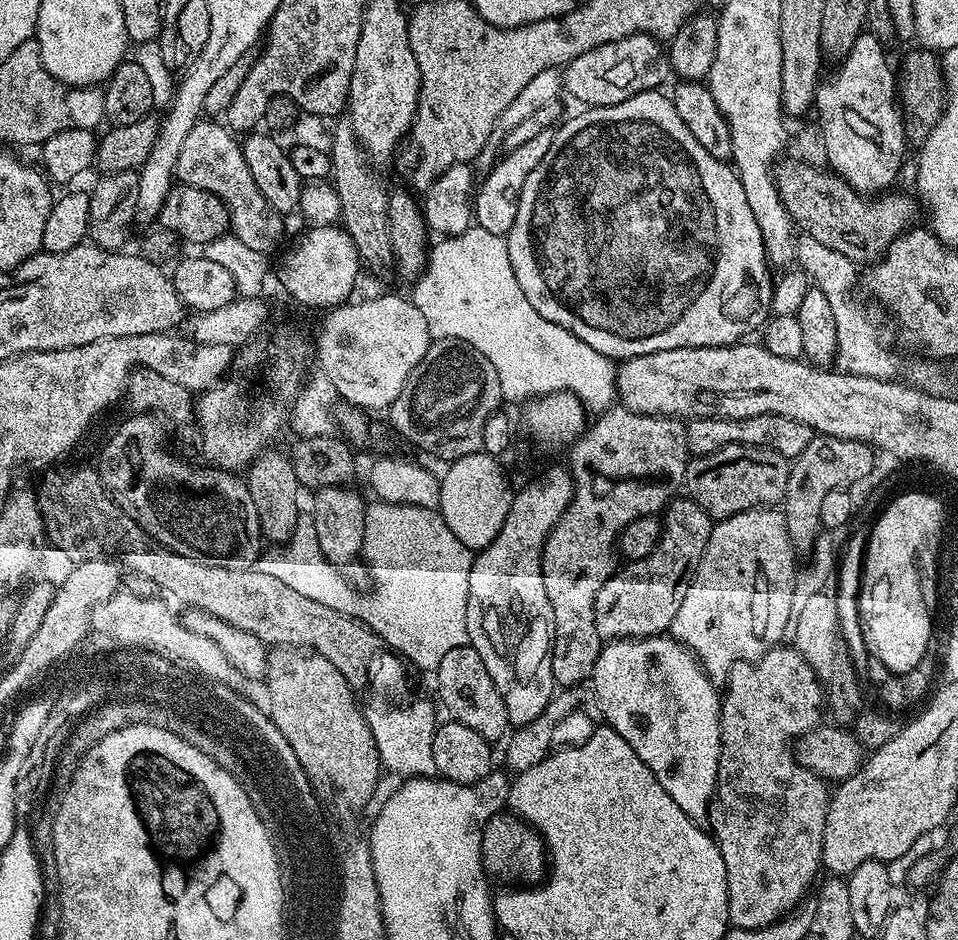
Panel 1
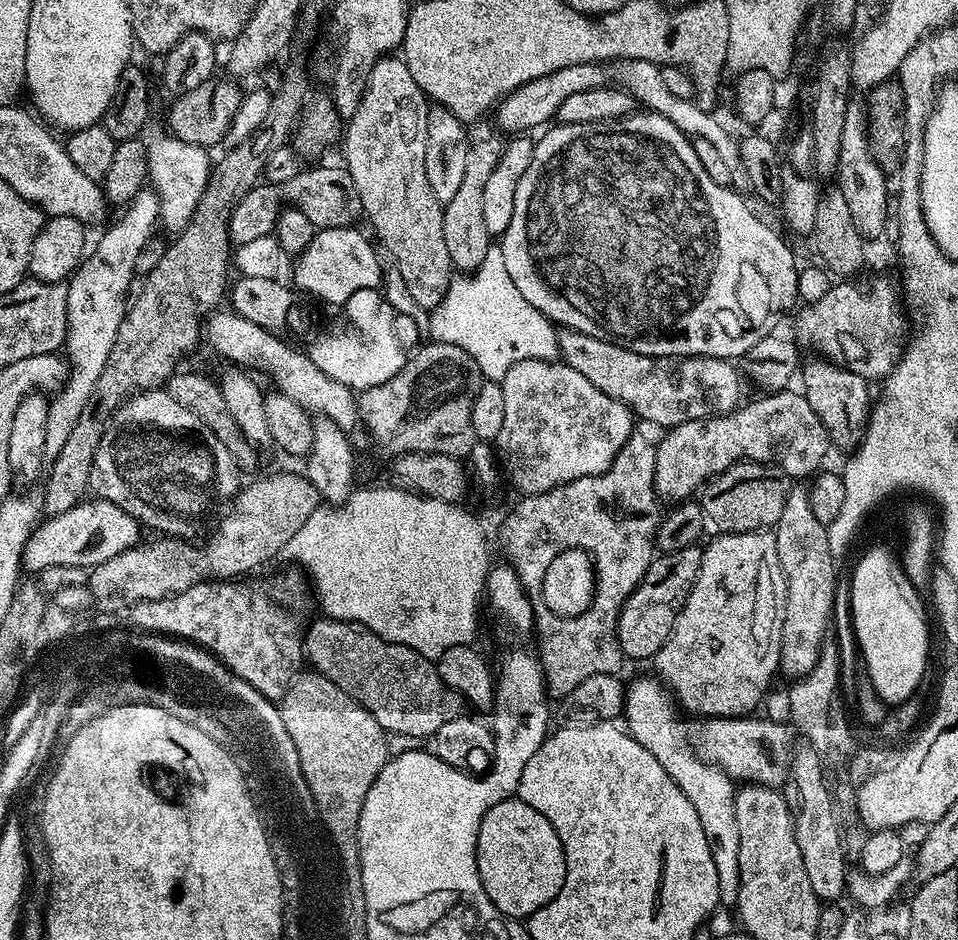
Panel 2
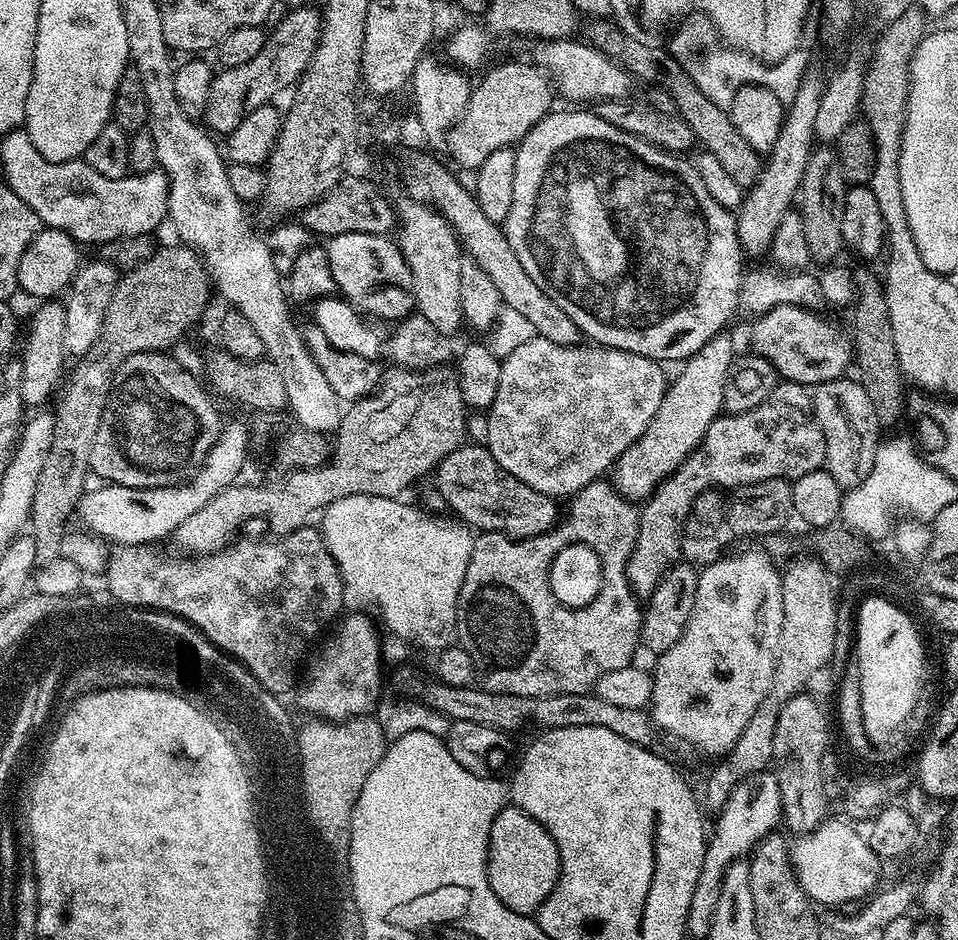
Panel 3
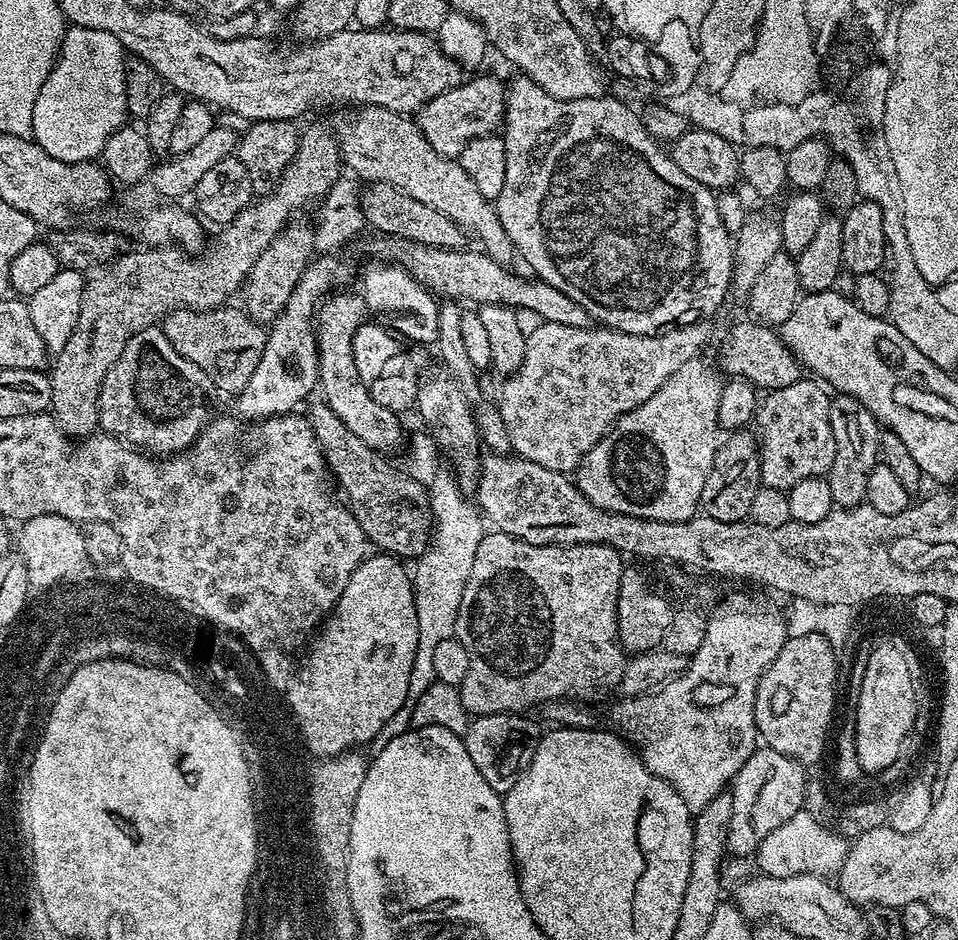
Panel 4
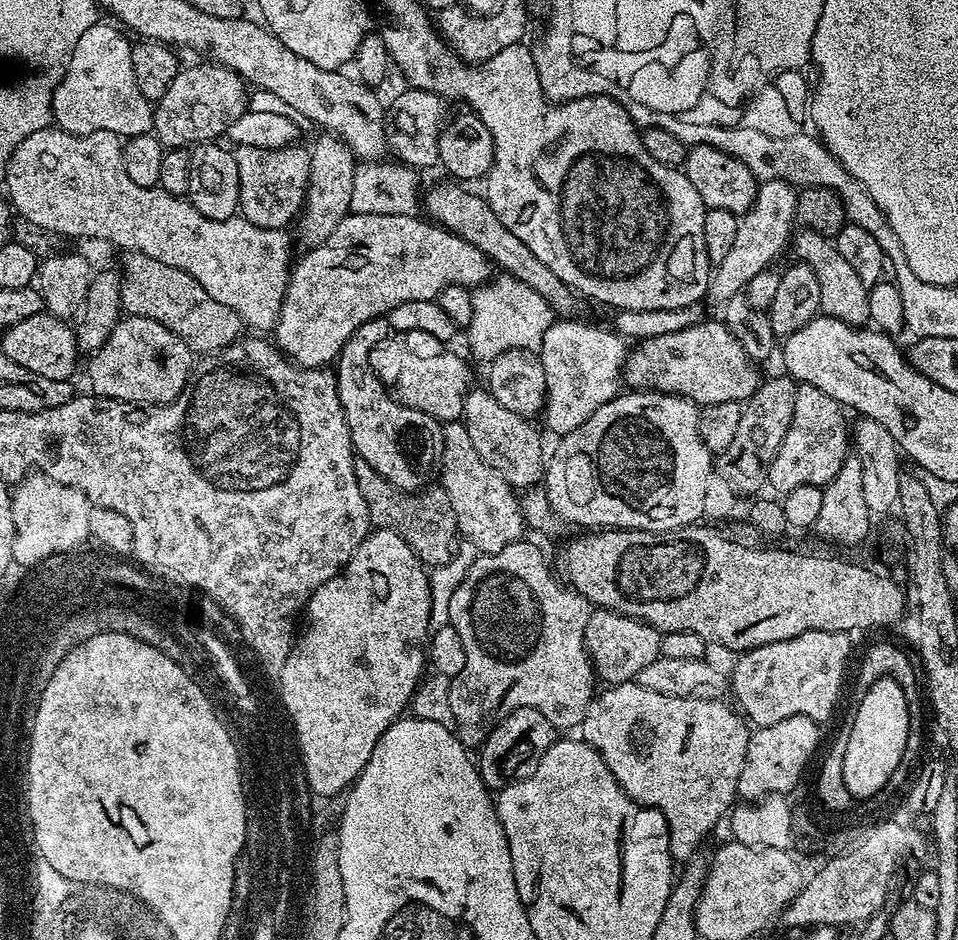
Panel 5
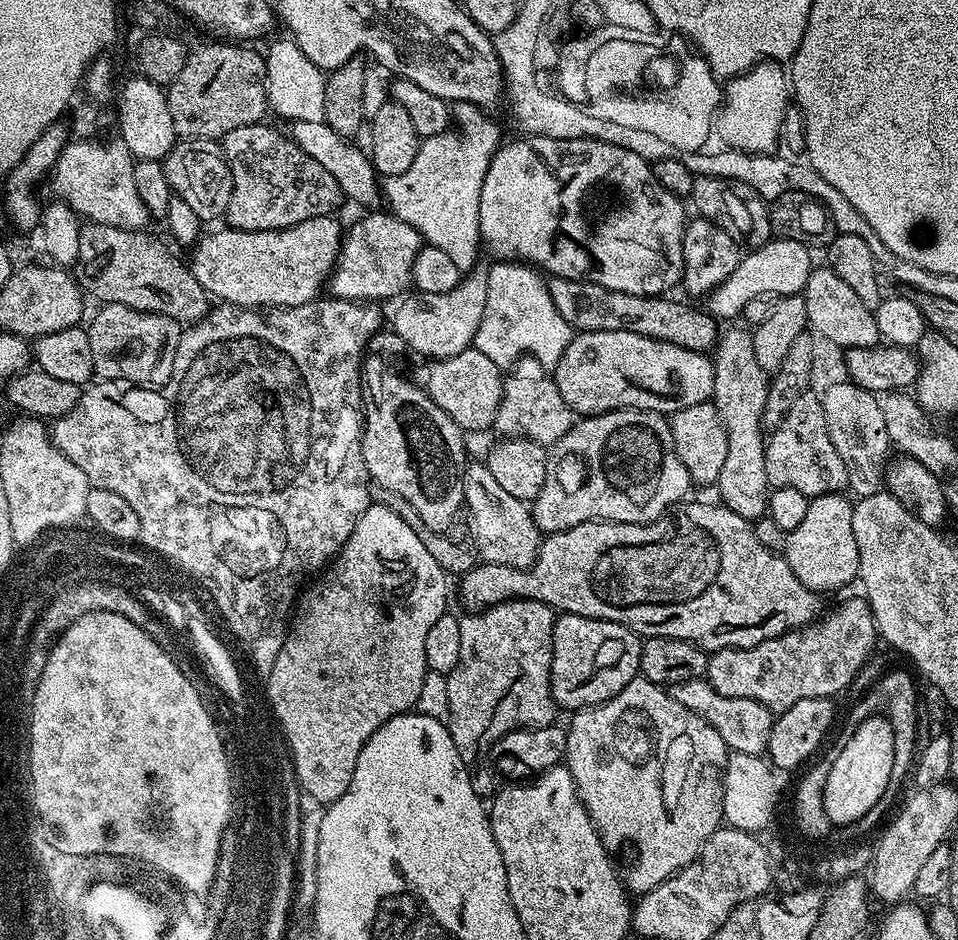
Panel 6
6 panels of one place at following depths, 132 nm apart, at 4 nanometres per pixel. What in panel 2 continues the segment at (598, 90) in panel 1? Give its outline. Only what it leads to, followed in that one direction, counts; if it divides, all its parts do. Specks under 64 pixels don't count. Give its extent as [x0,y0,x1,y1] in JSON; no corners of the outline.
[494,62,610,134]

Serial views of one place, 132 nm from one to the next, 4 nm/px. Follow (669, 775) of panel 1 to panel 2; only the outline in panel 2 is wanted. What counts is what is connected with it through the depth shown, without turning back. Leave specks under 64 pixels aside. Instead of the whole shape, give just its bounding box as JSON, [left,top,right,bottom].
[623,675,740,906]

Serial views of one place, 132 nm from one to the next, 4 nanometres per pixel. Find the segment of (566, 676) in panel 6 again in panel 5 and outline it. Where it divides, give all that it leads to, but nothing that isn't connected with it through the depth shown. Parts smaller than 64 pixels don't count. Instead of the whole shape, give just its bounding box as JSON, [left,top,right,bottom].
[584,608,661,686]

